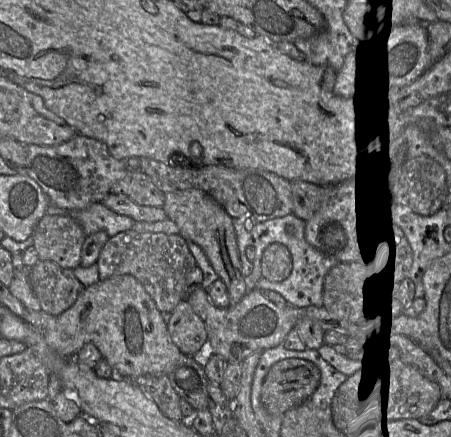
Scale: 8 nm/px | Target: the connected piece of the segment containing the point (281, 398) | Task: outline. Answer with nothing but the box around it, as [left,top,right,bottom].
[261,358,320,414]

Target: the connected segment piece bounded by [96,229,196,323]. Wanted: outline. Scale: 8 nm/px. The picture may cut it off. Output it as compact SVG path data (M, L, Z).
M134 230L109 237L96 261L99 280L129 274L135 277L150 295L167 323L170 312L186 296L186 276L196 266L187 241L179 234L139 233Z

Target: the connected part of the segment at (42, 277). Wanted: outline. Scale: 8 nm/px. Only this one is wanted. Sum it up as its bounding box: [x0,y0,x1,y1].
[29,261,84,316]

